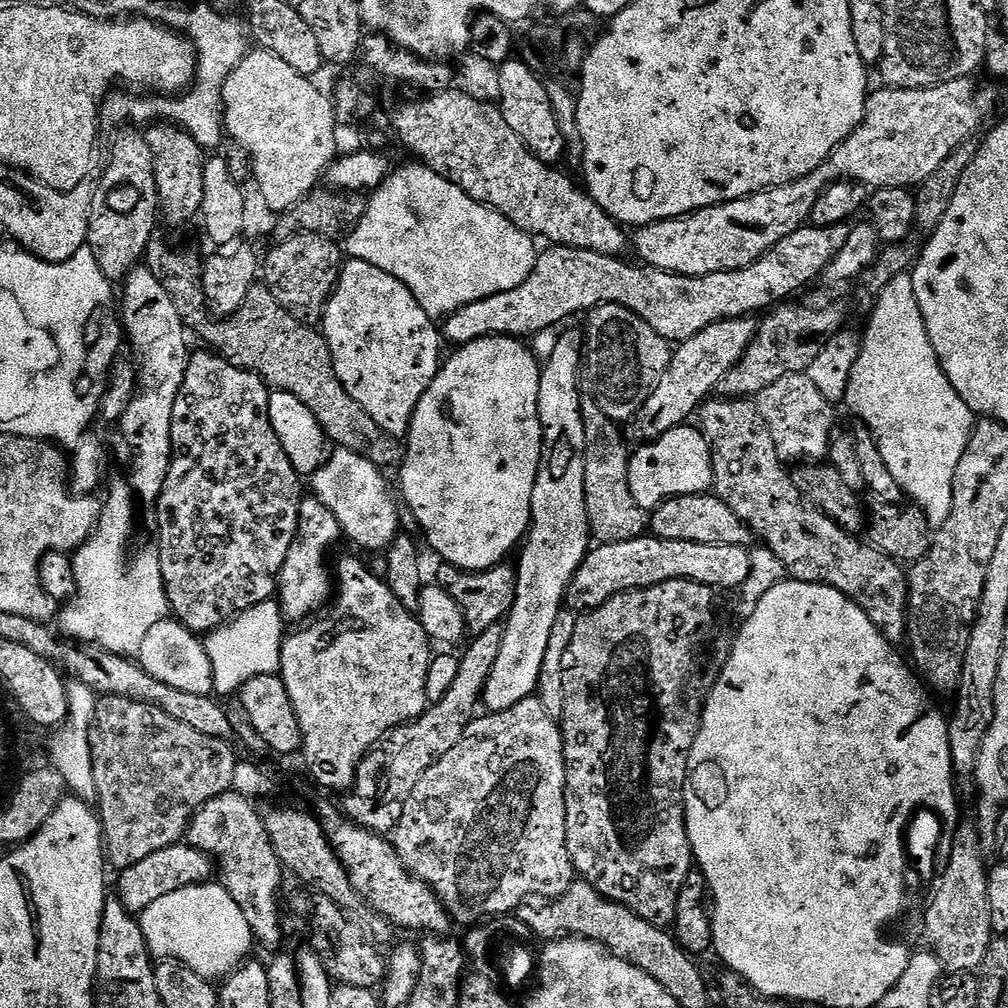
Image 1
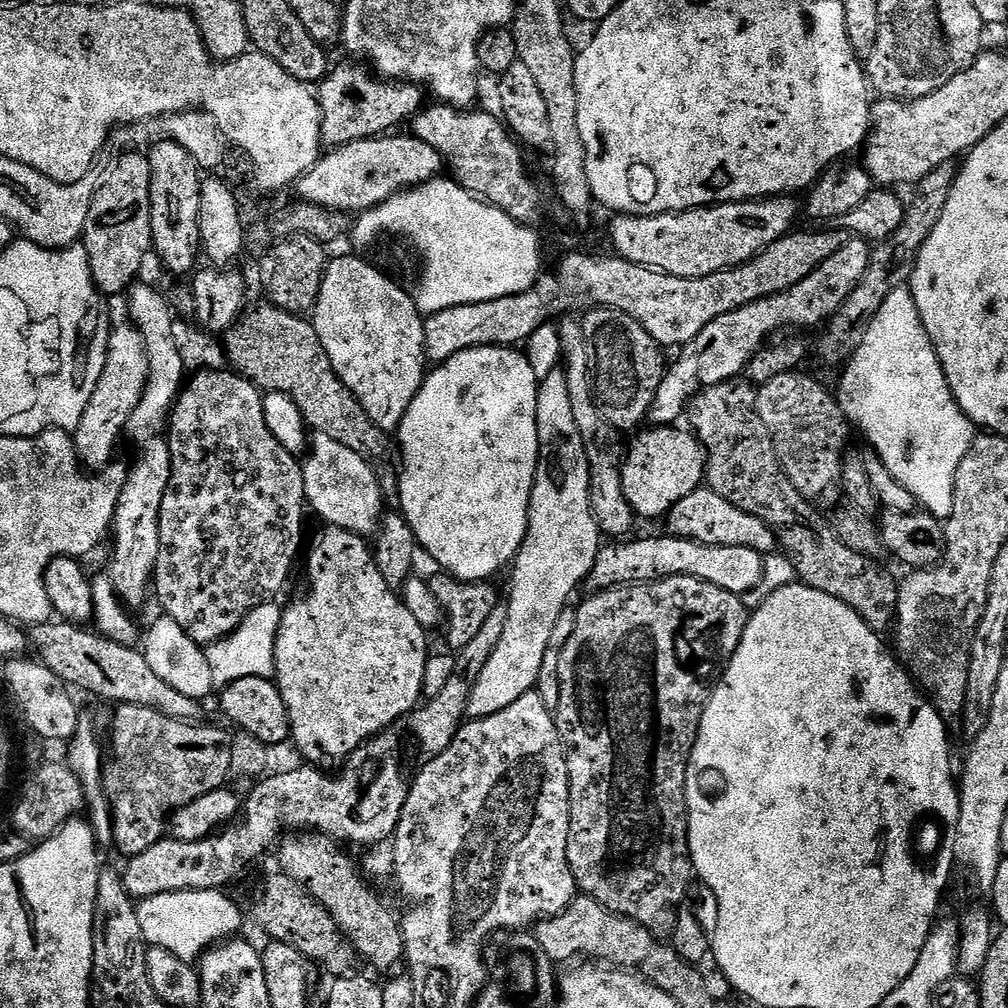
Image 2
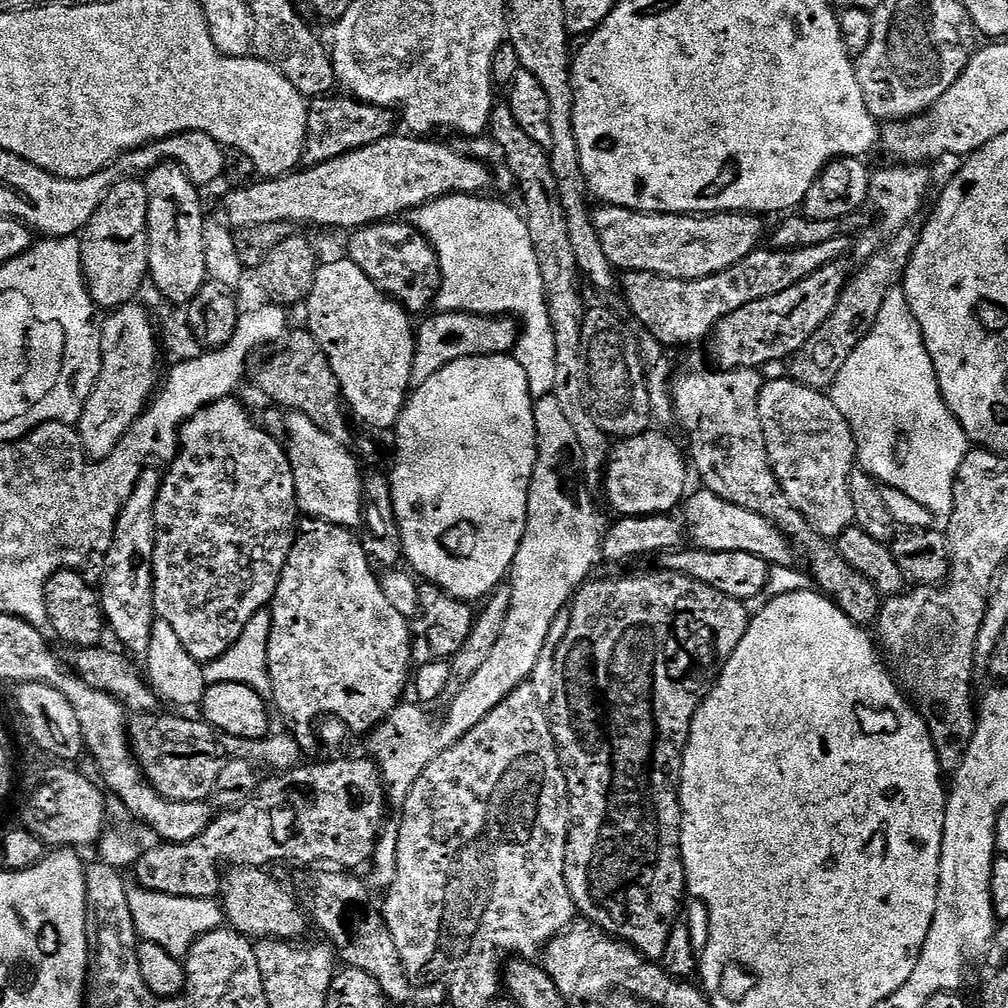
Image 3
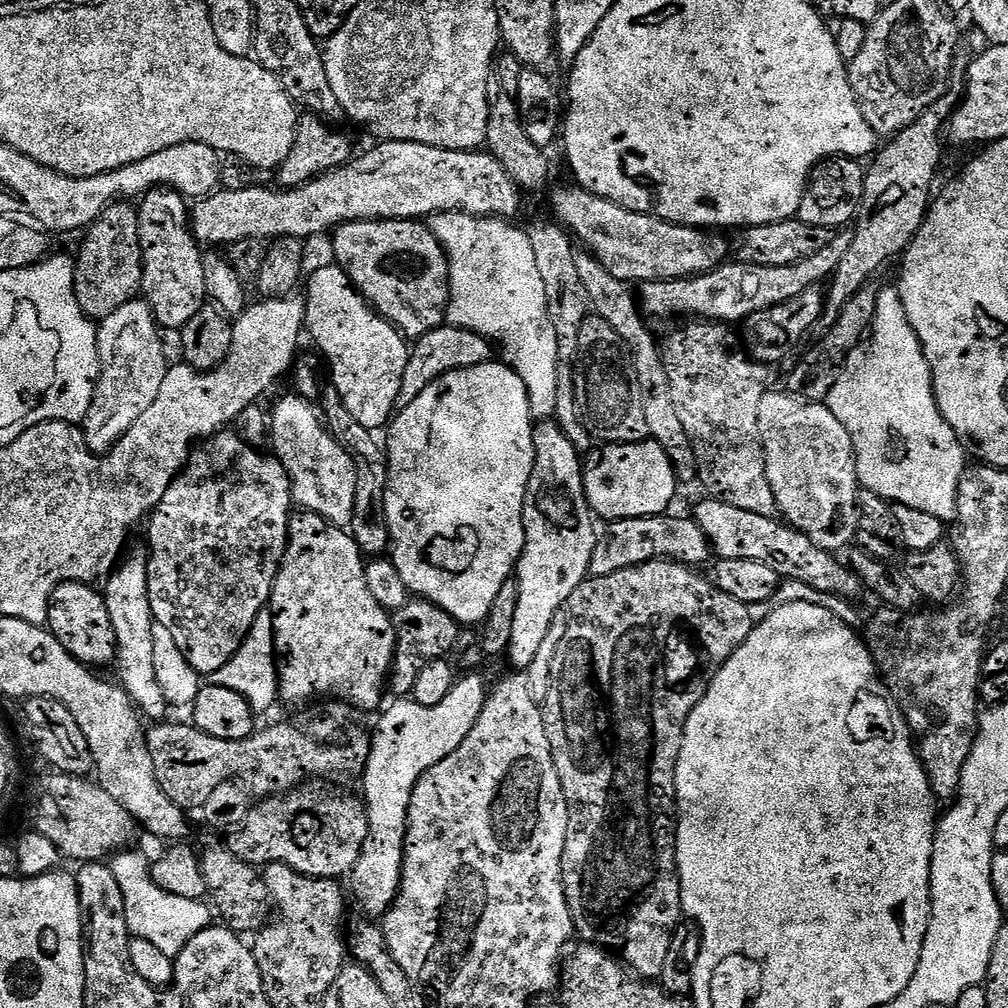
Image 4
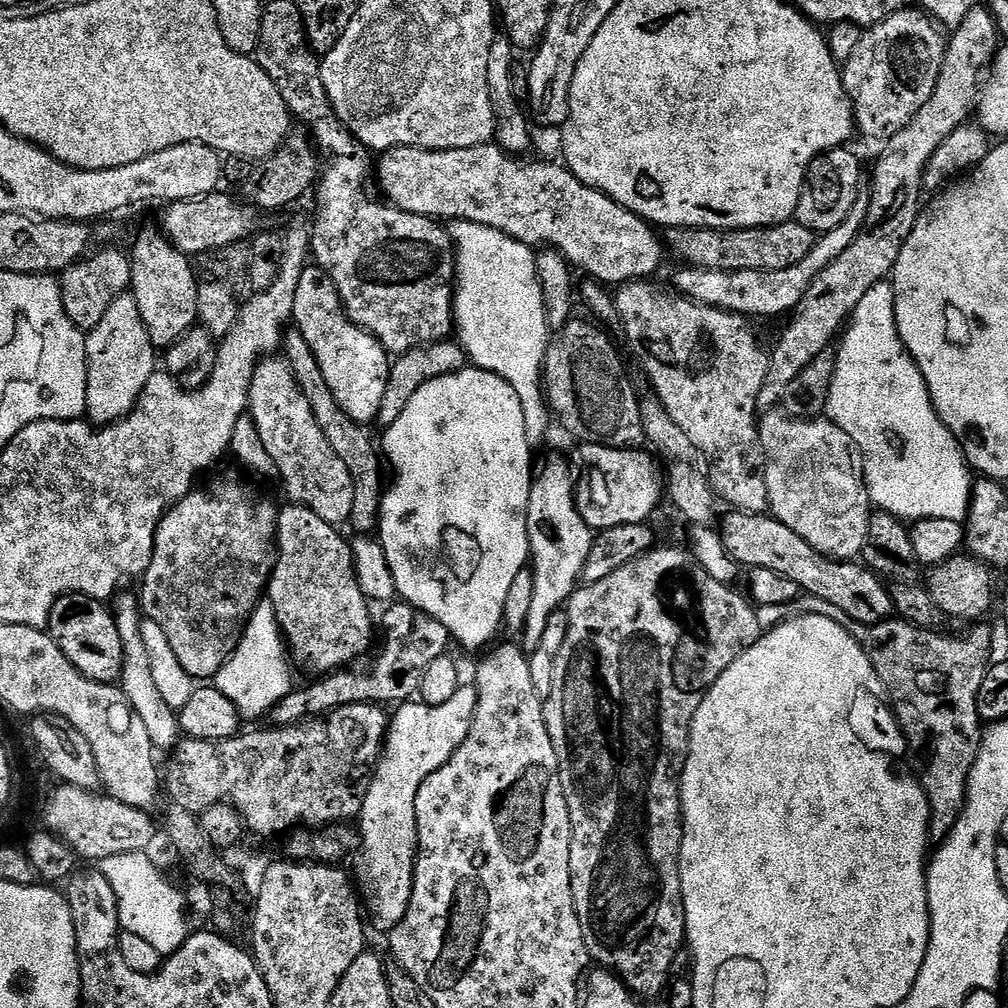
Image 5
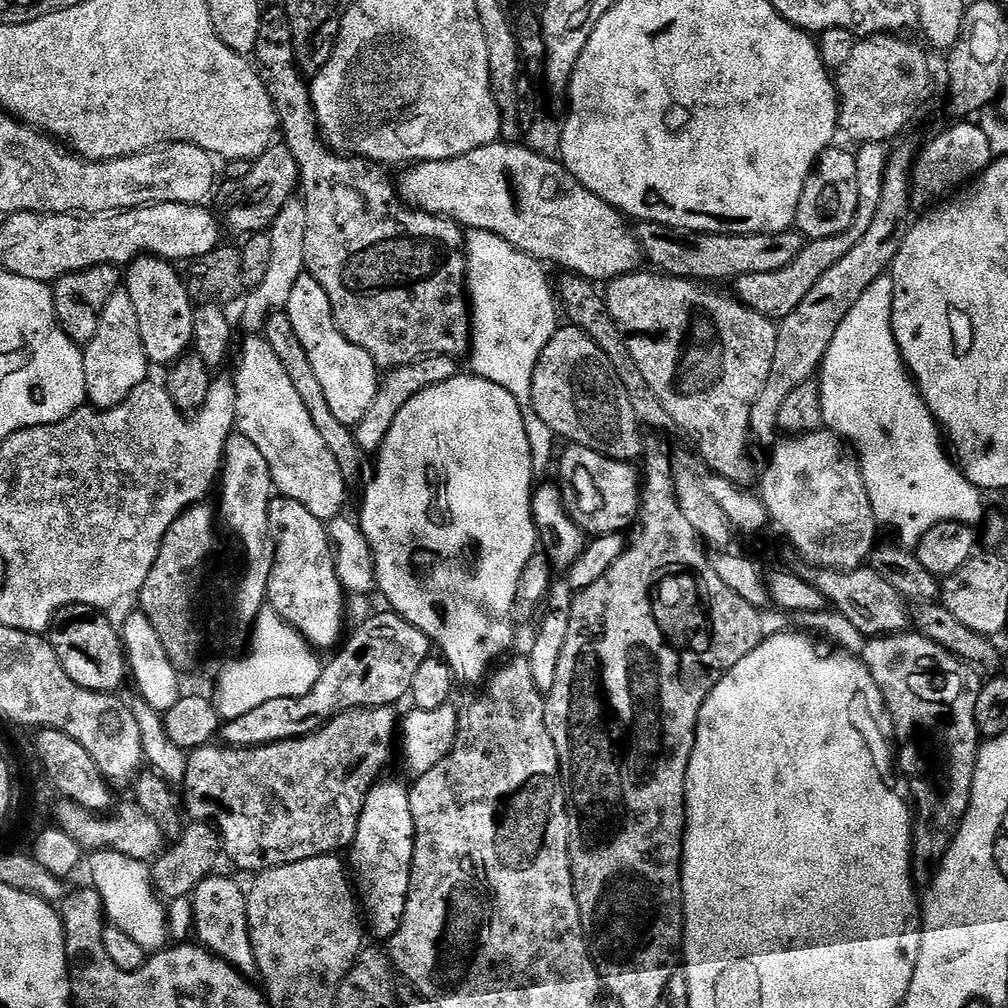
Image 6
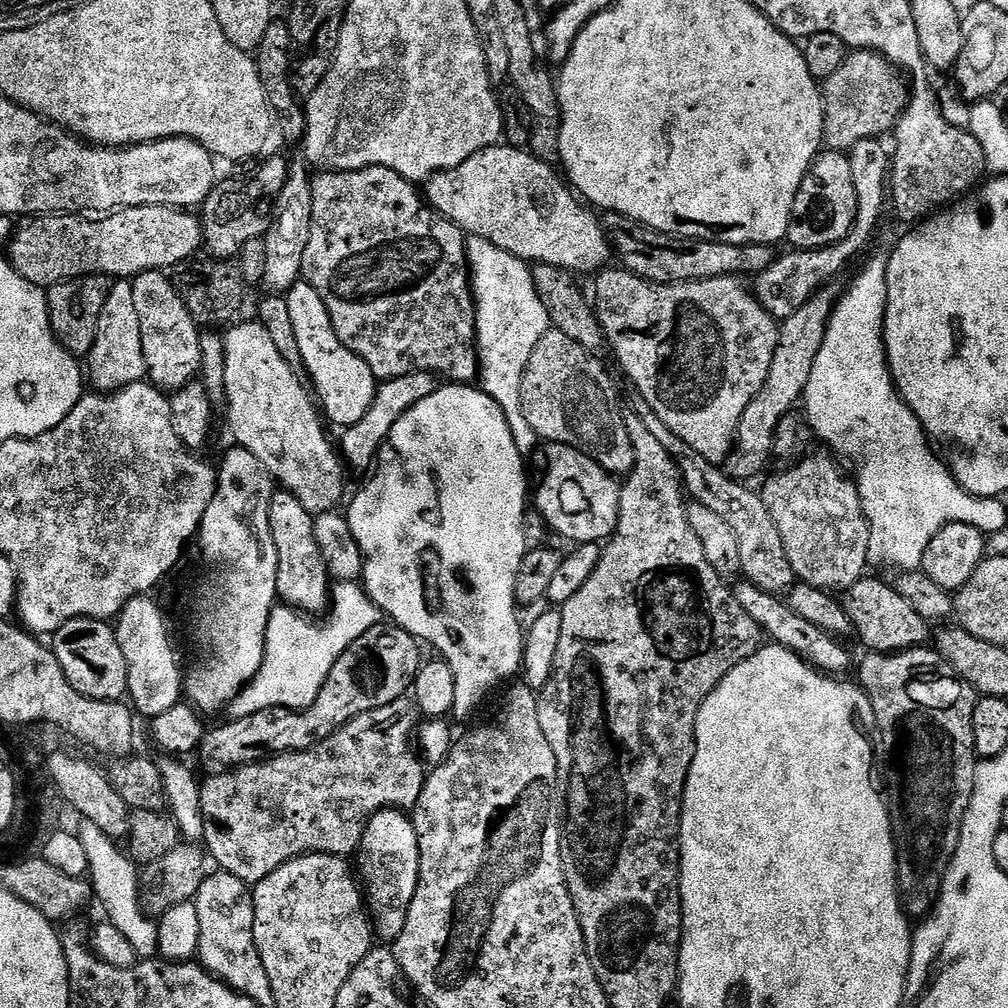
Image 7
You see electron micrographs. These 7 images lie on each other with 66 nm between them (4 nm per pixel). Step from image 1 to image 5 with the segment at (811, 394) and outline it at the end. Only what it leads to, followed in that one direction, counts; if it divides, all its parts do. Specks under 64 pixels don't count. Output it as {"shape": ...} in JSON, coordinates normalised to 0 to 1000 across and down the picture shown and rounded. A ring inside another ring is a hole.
{"shape":[[[766,407],[752,417],[756,463],[762,503],[765,511],[775,516],[792,534],[801,538],[809,548],[824,552],[826,556],[848,557],[861,539],[861,523],[867,507],[857,480],[857,462],[851,458],[851,449],[843,431],[820,415],[787,417],[777,408]]]}

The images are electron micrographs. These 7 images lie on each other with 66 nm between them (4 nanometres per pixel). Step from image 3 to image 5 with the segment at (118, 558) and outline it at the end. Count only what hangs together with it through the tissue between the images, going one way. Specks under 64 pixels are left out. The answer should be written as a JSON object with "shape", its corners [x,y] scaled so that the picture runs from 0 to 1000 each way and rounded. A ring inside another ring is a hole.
{"shape":[[[120,590],[113,599],[115,620],[117,629],[121,629],[121,645],[123,646],[123,660],[119,666],[117,679],[123,688],[123,692],[129,696],[129,700],[137,708],[137,712],[141,712],[141,717],[149,728],[147,736],[152,743],[170,744],[181,733],[179,711],[176,703],[165,700],[161,688],[157,688],[157,681],[153,678],[153,667],[149,665],[149,655],[145,649],[145,637],[141,637],[141,625],[139,624],[141,604],[136,592],[134,590],[122,591]]]}

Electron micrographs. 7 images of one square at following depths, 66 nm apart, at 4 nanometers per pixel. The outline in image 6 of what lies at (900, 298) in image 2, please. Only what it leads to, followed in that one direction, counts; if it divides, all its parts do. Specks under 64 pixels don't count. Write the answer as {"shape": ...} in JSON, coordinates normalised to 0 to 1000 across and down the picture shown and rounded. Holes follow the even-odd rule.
{"shape":[[[878,272],[862,284],[851,296],[851,300],[847,300],[839,315],[835,315],[835,323],[831,323],[831,331],[827,331],[827,339],[823,339],[823,347],[819,347],[817,358],[812,366],[812,380],[817,425],[828,429],[847,445],[847,451],[853,458],[855,474],[859,478],[859,490],[870,517],[876,523],[878,520],[879,523],[886,524],[890,532],[888,535],[896,543],[907,546],[912,542],[919,526],[935,518],[950,516],[953,520],[971,521],[978,512],[977,489],[956,473],[947,455],[938,447],[935,426],[913,394],[905,370],[897,362],[885,326],[886,300],[885,276]]]}

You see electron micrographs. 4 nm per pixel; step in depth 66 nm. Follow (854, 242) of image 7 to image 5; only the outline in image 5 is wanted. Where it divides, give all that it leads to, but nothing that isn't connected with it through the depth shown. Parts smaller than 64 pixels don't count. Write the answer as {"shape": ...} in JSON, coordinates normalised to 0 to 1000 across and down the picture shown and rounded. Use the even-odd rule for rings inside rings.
{"shape":[[[850,200],[847,208],[835,220],[835,224],[827,224],[827,228],[816,231],[811,237],[810,243],[796,256],[796,260],[788,260],[776,268],[753,270],[752,268],[736,268],[735,270],[717,270],[708,268],[702,270],[698,266],[676,265],[676,270],[668,276],[666,285],[688,302],[699,302],[705,306],[715,306],[717,310],[731,310],[733,313],[751,315],[750,313],[781,314],[796,300],[796,296],[804,288],[815,268],[821,264],[839,247],[855,228],[860,214],[860,201]]]}

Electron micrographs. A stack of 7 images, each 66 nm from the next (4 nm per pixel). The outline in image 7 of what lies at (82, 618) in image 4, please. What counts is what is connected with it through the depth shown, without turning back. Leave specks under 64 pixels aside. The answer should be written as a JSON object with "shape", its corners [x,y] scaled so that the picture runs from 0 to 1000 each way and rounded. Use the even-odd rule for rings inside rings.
{"shape":[[[78,611],[51,628],[50,642],[58,653],[69,681],[90,694],[122,695],[127,690],[125,649],[117,641],[115,624],[108,616]]]}

